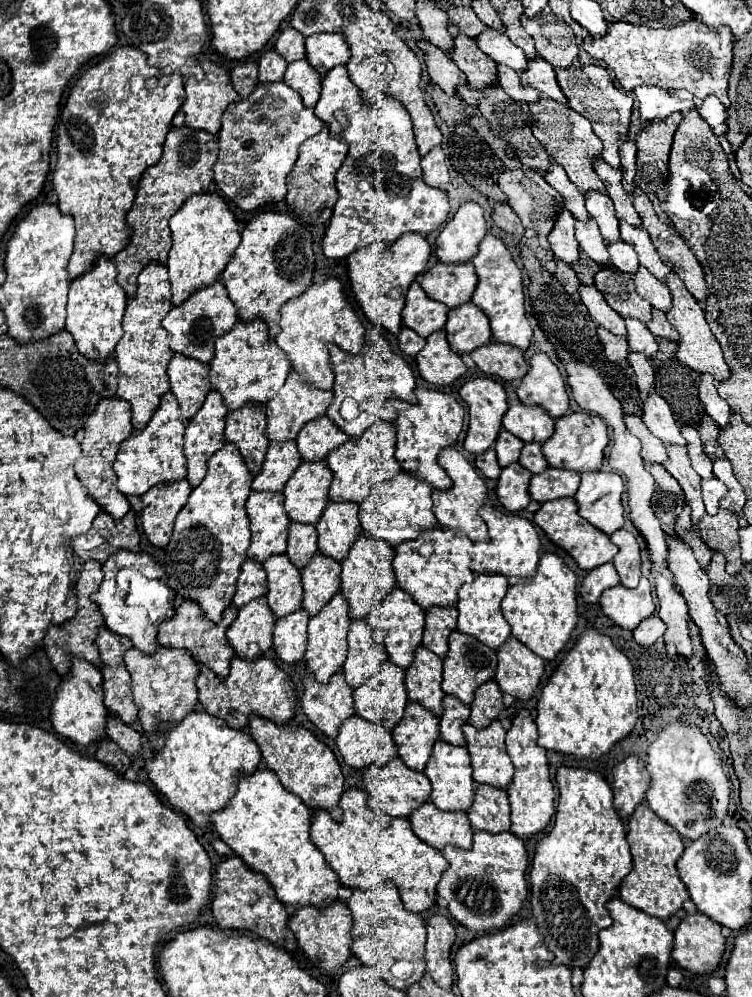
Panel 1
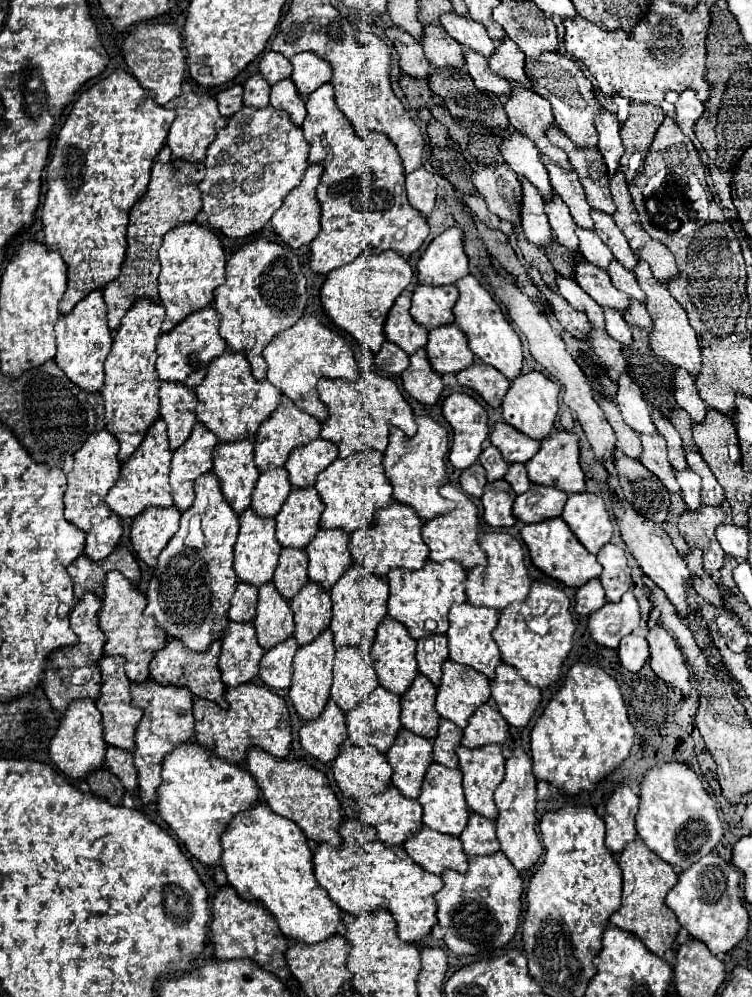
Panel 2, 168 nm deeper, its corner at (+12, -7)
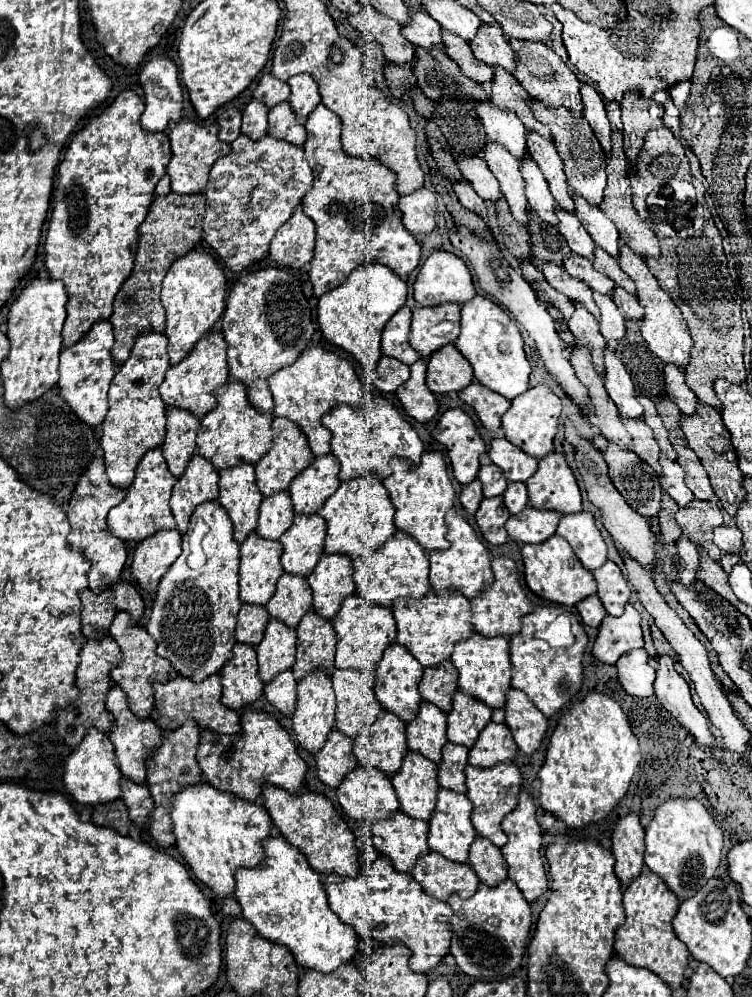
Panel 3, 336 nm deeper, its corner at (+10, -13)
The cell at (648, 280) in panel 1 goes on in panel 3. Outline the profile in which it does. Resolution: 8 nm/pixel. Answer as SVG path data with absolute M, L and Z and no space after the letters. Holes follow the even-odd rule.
M596 247L596 255L594 255L594 267L596 271L604 273L606 277L610 277L618 287L626 289L628 293L636 295L636 287L634 287L634 281L620 269L618 261L612 259L606 251L600 251L600 247Z

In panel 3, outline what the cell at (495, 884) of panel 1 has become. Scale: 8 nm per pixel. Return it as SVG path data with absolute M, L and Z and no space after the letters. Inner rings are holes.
M510 877L494 887L480 883L476 895L472 895L470 899L450 895L448 903L454 909L454 915L448 917L448 923L452 925L450 953L454 955L458 967L466 975L486 981L500 981L510 977L522 961L528 933L532 929L530 905L516 883Z

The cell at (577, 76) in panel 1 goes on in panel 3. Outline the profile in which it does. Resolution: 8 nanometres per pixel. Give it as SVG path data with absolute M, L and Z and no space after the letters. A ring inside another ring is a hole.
M510 41L512 49L516 51L516 71L514 77L520 85L530 93L532 99L544 103L546 107L566 107L572 111L574 117L584 115L582 95L580 95L580 81L576 73L544 43L528 43L528 41Z

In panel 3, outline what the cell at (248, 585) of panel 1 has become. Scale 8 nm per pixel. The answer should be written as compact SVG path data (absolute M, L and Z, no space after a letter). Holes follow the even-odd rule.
M242 603L242 609L238 613L238 627L236 627L236 641L248 643L248 645L258 645L266 623L270 615L264 605L252 605L252 603Z

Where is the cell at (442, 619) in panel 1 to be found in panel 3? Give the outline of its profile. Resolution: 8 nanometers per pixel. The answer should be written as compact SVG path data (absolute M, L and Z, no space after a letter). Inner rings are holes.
M444 661L436 667L426 667L422 681L418 685L422 699L436 703L442 711L450 711L452 693L456 689L456 669L450 661Z

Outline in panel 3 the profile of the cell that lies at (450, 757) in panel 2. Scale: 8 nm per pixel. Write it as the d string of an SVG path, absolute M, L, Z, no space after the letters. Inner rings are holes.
M448 741L442 749L438 783L446 789L466 793L466 787L464 787L464 767L466 767L466 763L468 763L468 747Z

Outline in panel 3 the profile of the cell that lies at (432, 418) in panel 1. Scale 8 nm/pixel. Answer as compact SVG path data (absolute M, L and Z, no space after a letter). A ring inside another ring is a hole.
M424 451L418 465L414 465L410 459L394 457L390 461L392 475L388 475L382 483L388 489L390 501L396 509L394 525L402 531L412 533L416 541L426 549L444 549L448 547L446 533L448 525L444 521L444 515L448 509L454 507L454 489L448 479L448 467L444 461L444 455L440 451Z

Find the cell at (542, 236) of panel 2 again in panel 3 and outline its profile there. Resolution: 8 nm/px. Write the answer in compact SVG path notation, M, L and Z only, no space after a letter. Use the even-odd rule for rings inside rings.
M488 143L484 151L484 159L488 167L494 171L494 175L500 179L500 187L504 191L504 197L510 205L510 211L518 223L524 227L528 225L528 199L526 199L526 183L520 173L520 163L516 157L512 157L504 147L498 143Z

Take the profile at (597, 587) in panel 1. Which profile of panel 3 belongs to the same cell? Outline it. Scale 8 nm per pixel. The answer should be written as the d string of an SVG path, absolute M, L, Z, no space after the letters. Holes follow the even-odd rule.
M590 595L590 597L582 599L582 601L576 605L576 609L578 609L582 621L584 621L586 625L590 625L590 627L600 627L602 619L604 619L604 615L606 615L604 607L600 605L598 595Z

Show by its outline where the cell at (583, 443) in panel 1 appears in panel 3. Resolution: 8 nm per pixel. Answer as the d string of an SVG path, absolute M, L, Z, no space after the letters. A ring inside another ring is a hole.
M548 453L540 459L538 471L526 481L532 507L554 509L562 515L582 509L580 487L564 453Z

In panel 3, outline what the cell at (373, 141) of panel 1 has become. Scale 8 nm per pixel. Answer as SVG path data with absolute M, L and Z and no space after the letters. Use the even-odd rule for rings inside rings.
M322 103L316 105L316 109L308 115L304 127L308 139L302 149L306 153L308 165L314 171L314 185L304 197L306 215L310 215L316 223L316 249L310 261L310 281L314 285L314 293L320 297L326 291L342 285L350 271L364 263L382 263L398 275L408 275L420 261L420 243L416 237L408 233L400 219L402 211L398 209L400 195L396 191L396 173L392 173L386 165L382 165L376 159L348 155L340 143L340 119Z

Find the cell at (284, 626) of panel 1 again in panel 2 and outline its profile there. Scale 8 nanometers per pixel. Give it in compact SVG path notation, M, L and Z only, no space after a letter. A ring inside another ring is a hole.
M290 637L282 645L266 651L260 661L260 679L274 691L288 689L292 681L292 659L298 645Z

